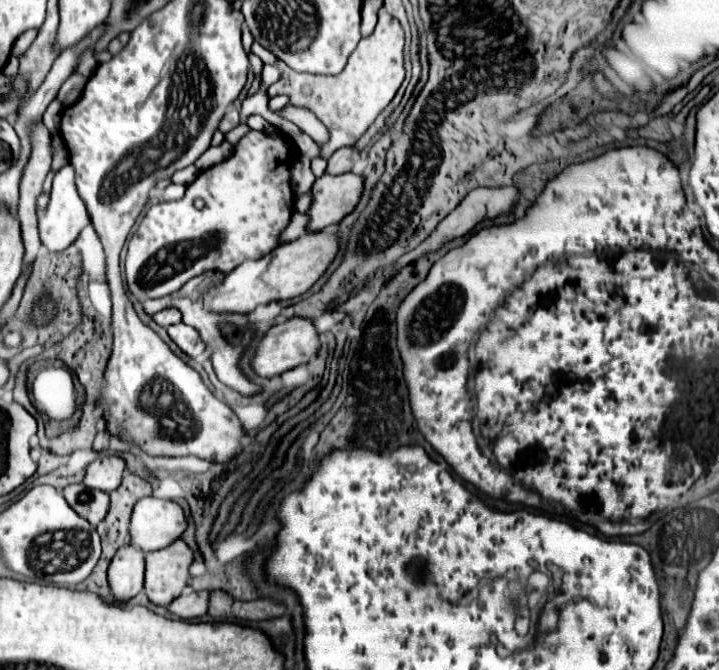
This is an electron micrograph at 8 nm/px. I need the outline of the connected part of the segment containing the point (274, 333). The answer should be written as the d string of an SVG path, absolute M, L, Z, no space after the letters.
M291 318L281 324L275 324L269 328L269 332L259 340L255 346L255 352L251 356L251 368L257 376L273 378L283 374L285 370L291 370L299 364L307 364L319 350L319 336L313 328L313 324L305 318Z

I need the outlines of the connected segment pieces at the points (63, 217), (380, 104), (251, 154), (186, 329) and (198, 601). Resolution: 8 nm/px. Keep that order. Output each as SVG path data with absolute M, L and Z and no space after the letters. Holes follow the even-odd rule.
M67 164L63 166L57 174L55 174L55 184L51 188L51 198L49 198L49 206L47 210L39 216L39 238L41 238L41 244L51 252L61 252L65 250L67 246L73 244L73 240L79 236L79 232L89 224L89 214L87 214L87 208L85 204L81 202L77 190L75 190L75 172L73 172L73 166Z
M385 10L379 12L377 28L371 36L361 38L353 54L349 56L347 66L339 76L319 76L319 74L303 74L289 68L283 60L277 60L269 50L261 44L253 42L251 50L263 62L271 62L283 66L283 78L269 88L269 98L287 94L289 106L299 106L311 110L329 130L329 140L319 144L321 156L327 160L335 150L343 146L353 146L367 128L375 122L375 118L385 110L385 106L397 94L403 78L405 78L405 62L403 62L403 48L405 48L405 32L397 18L389 16Z
M251 130L239 140L235 148L237 150L225 162L203 170L197 176L197 180L187 186L187 192L181 200L159 202L147 210L145 218L141 220L139 228L129 240L127 258L125 258L127 288L139 302L173 294L187 280L207 270L221 270L227 274L243 260L261 258L267 252L271 252L275 246L279 246L279 234L289 224L289 218L293 214L293 200L295 200L289 184L291 180L289 168L295 156L289 150L289 142L279 134L267 136L263 132ZM197 196L205 200L203 210L197 210L193 206L193 200Z
M179 322L179 324L173 324L167 328L171 340L191 358L197 358L205 352L205 342L201 342L201 334L197 330L193 330L191 326Z
M207 590L185 592L165 608L181 620L191 620L191 618L199 618L207 612L207 602L209 602L209 592Z

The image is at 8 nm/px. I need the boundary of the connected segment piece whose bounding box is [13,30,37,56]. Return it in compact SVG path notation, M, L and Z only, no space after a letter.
M29 30L29 32L23 32L17 40L15 40L15 44L13 44L13 54L23 54L27 48L29 48L29 44L35 40L35 36L37 36L37 30Z

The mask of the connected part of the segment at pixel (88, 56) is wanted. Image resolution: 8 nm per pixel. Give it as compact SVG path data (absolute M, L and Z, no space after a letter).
M85 52L85 54L81 56L81 64L79 64L77 72L81 72L83 76L89 78L89 76L95 72L95 66L97 66L97 62L93 60L93 54L91 54L91 52Z

